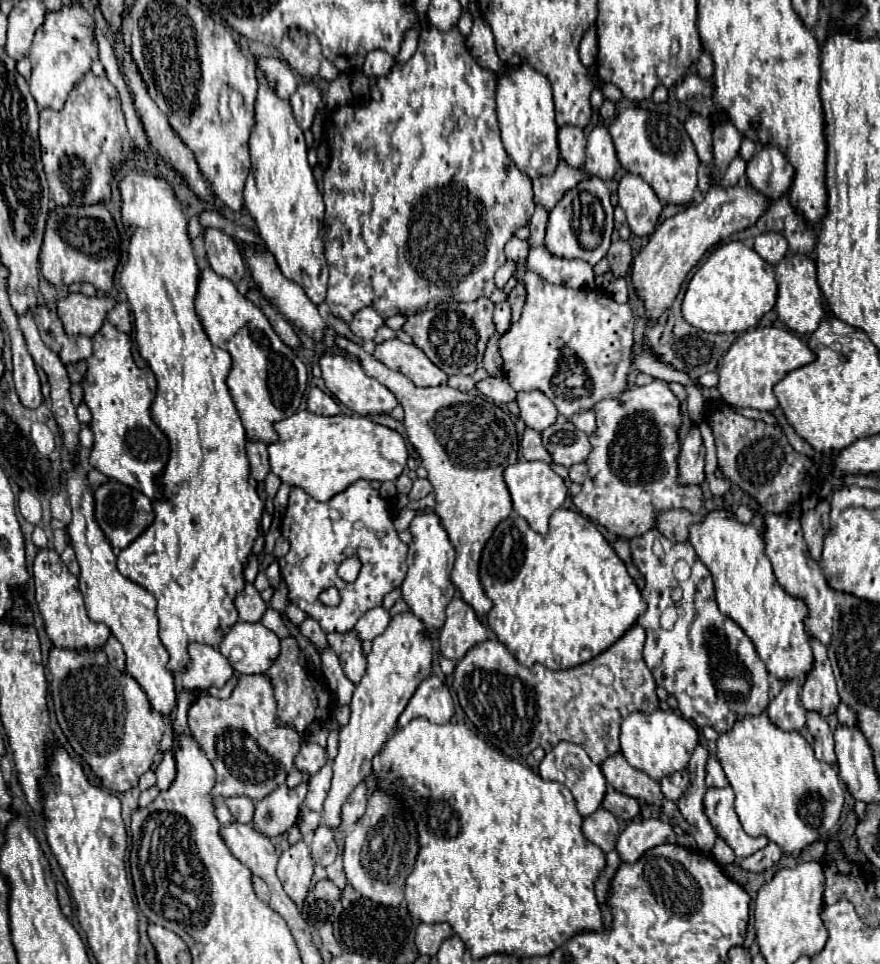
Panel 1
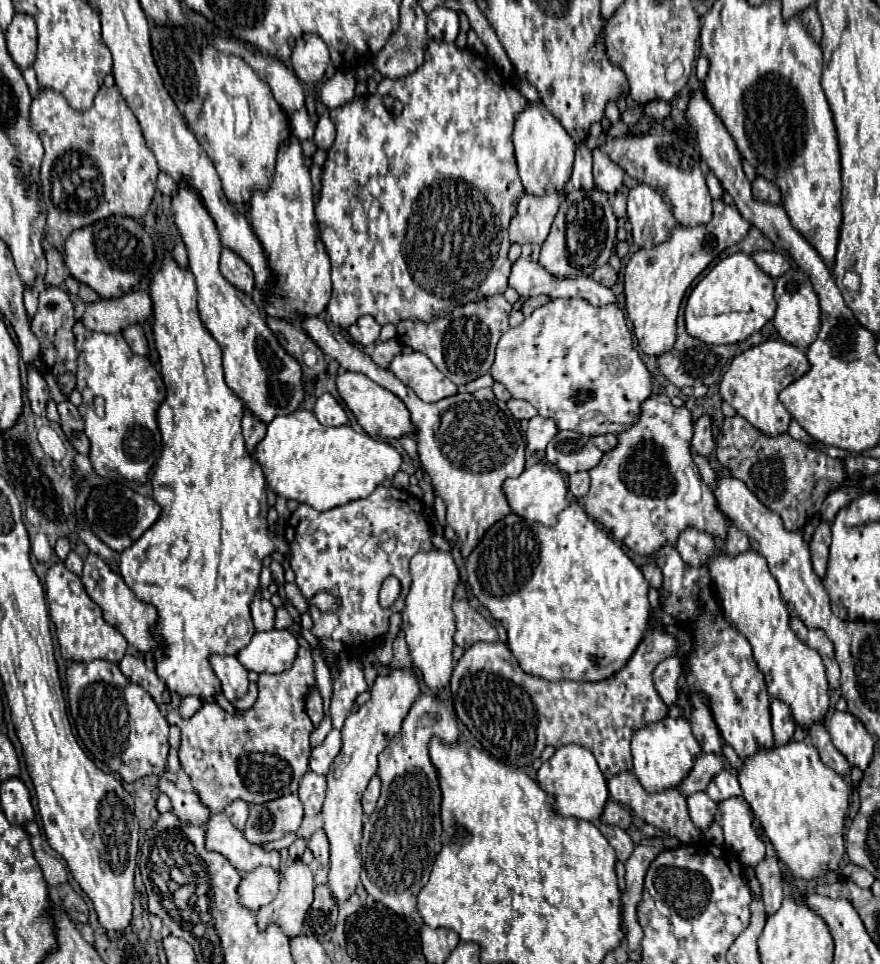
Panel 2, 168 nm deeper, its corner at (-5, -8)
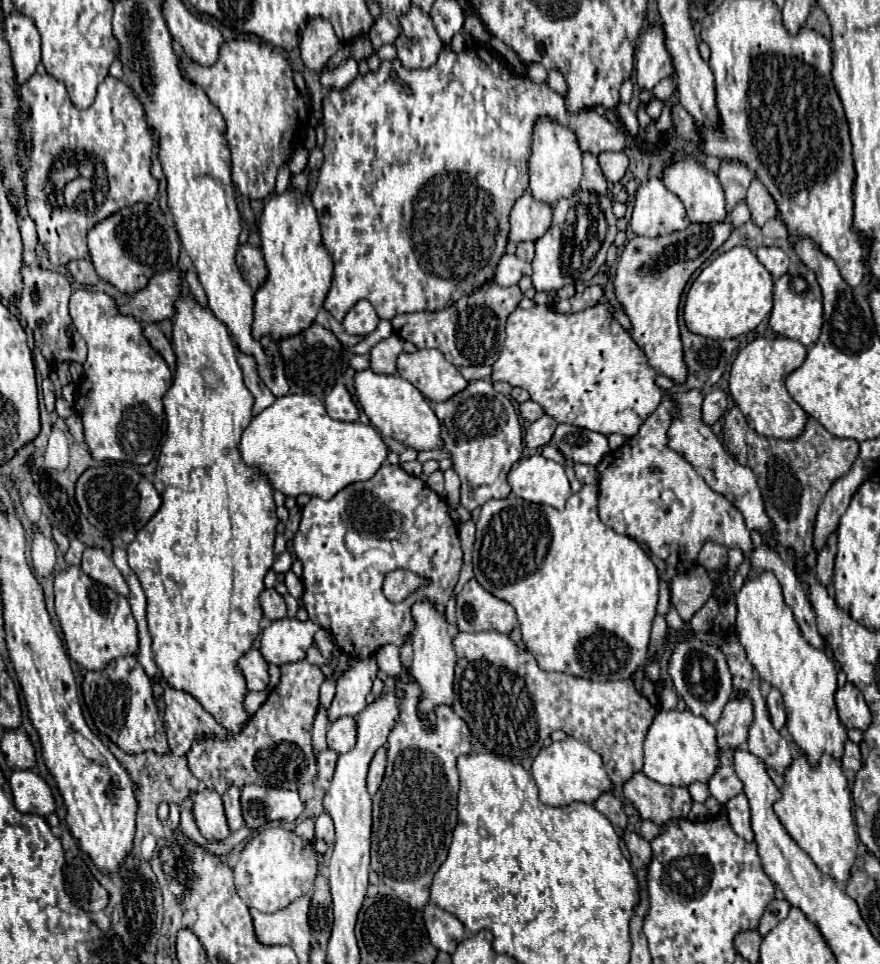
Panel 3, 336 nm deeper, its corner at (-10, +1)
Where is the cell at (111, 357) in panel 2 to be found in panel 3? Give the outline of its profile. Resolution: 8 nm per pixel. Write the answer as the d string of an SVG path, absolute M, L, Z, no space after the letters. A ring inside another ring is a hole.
M78 289L70 299L70 317L74 327L88 345L88 359L84 363L84 381L78 387L76 411L84 423L86 443L96 461L130 461L136 465L148 465L160 447L164 435L164 407L162 397L172 385L172 373L164 359L150 347L142 335L142 327L134 317L116 313L116 301L106 293L94 293Z

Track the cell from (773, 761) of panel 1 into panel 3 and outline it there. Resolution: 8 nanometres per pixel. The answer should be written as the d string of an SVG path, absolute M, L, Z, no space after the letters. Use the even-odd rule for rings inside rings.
M800 753L792 759L782 777L782 797L774 803L774 813L778 815L780 823L824 875L832 877L834 881L846 881L856 859L858 843L854 833L850 787L840 763L834 761L832 755L824 753L820 763L812 765L808 757Z

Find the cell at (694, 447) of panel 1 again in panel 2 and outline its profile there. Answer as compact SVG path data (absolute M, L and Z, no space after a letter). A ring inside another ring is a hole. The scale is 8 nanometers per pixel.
M703 414L701 418L697 418L695 422L695 434L693 434L693 450L703 454L703 456L709 456L713 450L715 450L715 440L713 440L713 432L711 432L711 416Z

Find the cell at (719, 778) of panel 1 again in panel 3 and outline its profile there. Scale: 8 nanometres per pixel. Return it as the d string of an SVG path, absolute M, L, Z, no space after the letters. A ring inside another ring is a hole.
M726 761L716 769L712 779L708 781L708 787L710 787L710 795L724 805L728 799L732 799L742 791L742 781L738 779L732 763Z

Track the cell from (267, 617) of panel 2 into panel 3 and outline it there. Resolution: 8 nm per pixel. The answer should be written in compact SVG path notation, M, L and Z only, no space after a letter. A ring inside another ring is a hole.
M264 589L260 593L260 603L262 603L262 611L264 611L266 619L276 621L276 619L286 617L286 603L284 603L282 595L278 595L274 589Z

